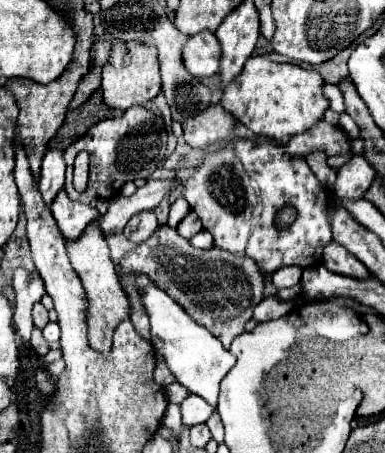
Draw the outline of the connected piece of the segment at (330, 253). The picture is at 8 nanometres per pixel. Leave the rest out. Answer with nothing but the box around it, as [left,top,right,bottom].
[323,242,369,278]

